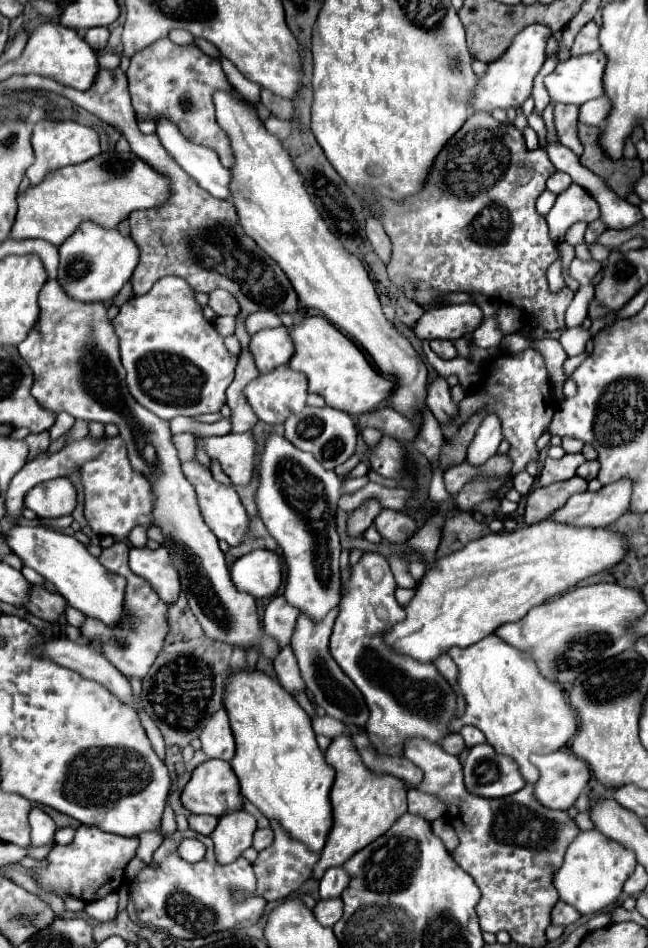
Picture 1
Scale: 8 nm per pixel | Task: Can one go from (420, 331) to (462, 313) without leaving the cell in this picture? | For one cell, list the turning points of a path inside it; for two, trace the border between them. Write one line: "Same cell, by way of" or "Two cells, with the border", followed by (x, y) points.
Same cell, by way of (441, 323)

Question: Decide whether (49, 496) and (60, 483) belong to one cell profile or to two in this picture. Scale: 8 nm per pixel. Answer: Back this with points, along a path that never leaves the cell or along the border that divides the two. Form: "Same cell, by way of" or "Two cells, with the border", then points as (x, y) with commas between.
Same cell, by way of (56, 491)

